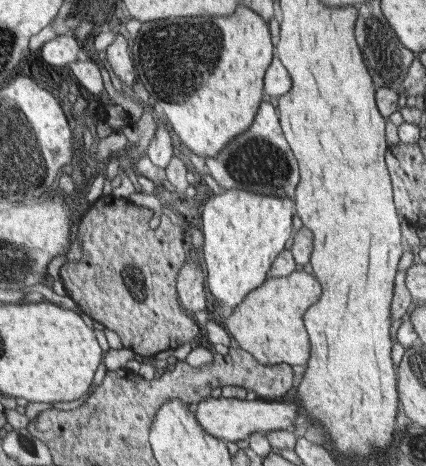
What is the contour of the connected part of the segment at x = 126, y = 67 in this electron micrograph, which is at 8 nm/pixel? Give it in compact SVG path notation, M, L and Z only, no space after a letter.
M123 35L116 37L103 52L103 58L111 71L130 89L136 82L136 69L131 61L131 49L127 45L127 39Z

